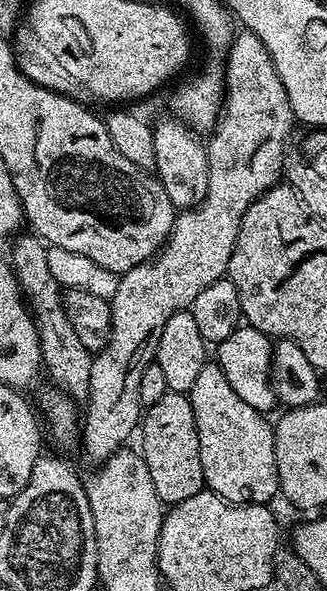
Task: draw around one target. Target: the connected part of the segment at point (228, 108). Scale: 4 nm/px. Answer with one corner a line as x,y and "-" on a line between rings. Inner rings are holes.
242,31
234,38
233,44
228,50
228,58
226,65
224,64
224,80
226,82
226,95
222,111
218,119
217,125
212,130
214,138
209,139
206,145
208,167
210,174
208,175
208,191
205,197
198,202
197,205
183,209
175,216
174,226
170,231
169,237
166,238
166,244
158,250
156,256
147,261
144,265
137,265
132,267
126,273
121,274
117,278
117,285
115,287
114,296
109,299
110,303
110,341
106,344
106,348
101,353
95,356
92,363
92,375
90,376
90,396
85,402
86,408
86,422
81,422
80,433
82,429
82,449
90,457
98,457
97,459
105,459
118,452
127,444
126,441
130,436
135,436
136,430
139,428
140,422
144,416
144,406
140,399
140,379
144,376
144,371
151,365
157,358
158,344
160,343
160,335
164,323
168,323
168,319
172,319
172,315
189,310
190,306
194,304
201,293
208,287
212,287
212,283
223,280
227,276
230,268
230,260
232,259
232,251
238,242
238,230
242,227
242,216
248,211
248,207
258,197
263,197
268,190
273,189
275,185
279,184
284,177
284,166
287,164
288,156
286,157
286,140
290,137
290,128
296,125
296,116
292,107
290,106
289,95
284,91
284,83
280,81
280,75
276,71
276,67
270,58
269,51
266,49
264,43
252,32

